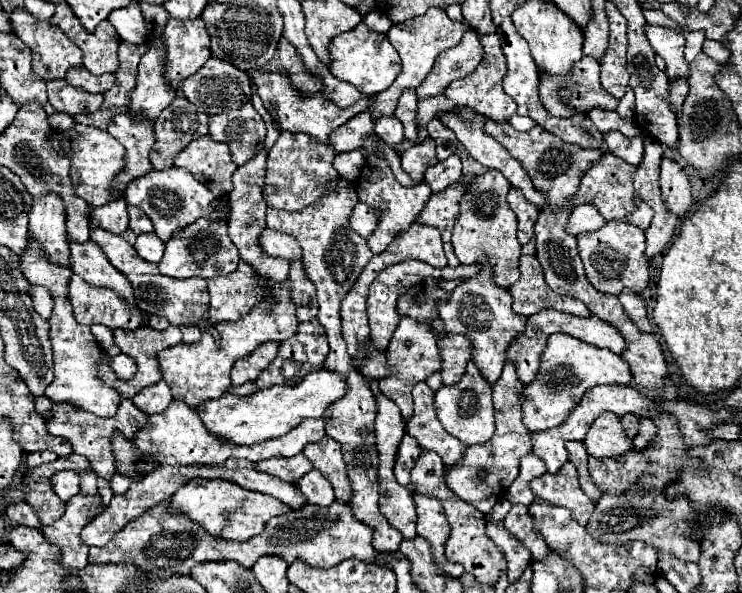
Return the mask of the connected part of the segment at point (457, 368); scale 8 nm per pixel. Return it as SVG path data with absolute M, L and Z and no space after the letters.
M447 334L447 338L437 344L443 358L443 368L439 372L443 376L443 384L457 384L471 360L471 342L467 336Z

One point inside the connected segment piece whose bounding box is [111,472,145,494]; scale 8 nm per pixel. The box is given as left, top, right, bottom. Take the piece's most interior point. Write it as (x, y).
(120, 483)

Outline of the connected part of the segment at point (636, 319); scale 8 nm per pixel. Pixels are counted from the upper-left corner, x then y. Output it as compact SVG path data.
M623 290L619 294L619 302L621 306L625 308L625 312L631 316L633 324L641 330L641 332L651 332L651 324L649 324L649 318L647 318L647 308L645 308L645 300L635 294L633 290Z

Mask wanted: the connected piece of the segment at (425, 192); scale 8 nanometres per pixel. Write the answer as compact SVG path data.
M367 158L367 166L361 172L361 182L357 184L357 194L363 204L367 204L373 210L379 210L377 228L367 238L371 252L379 254L393 242L393 238L397 234L403 234L403 230L407 230L417 220L417 216L421 214L421 210L425 208L425 204L431 196L431 188L425 182L421 182L413 188L405 188L395 180L395 176L391 174L391 170L389 170L387 162L383 162L383 158Z

